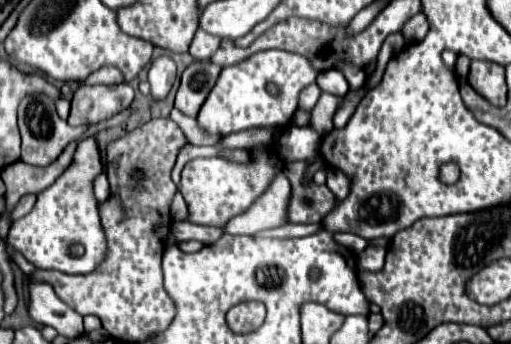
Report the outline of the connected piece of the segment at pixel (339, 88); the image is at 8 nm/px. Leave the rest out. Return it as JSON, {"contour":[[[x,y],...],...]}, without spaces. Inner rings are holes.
{"contour":[[[324,70],[324,72],[320,72],[316,84],[318,84],[324,92],[330,92],[330,94],[334,94],[334,96],[346,96],[348,90],[350,90],[346,78],[344,78],[338,70]]]}

